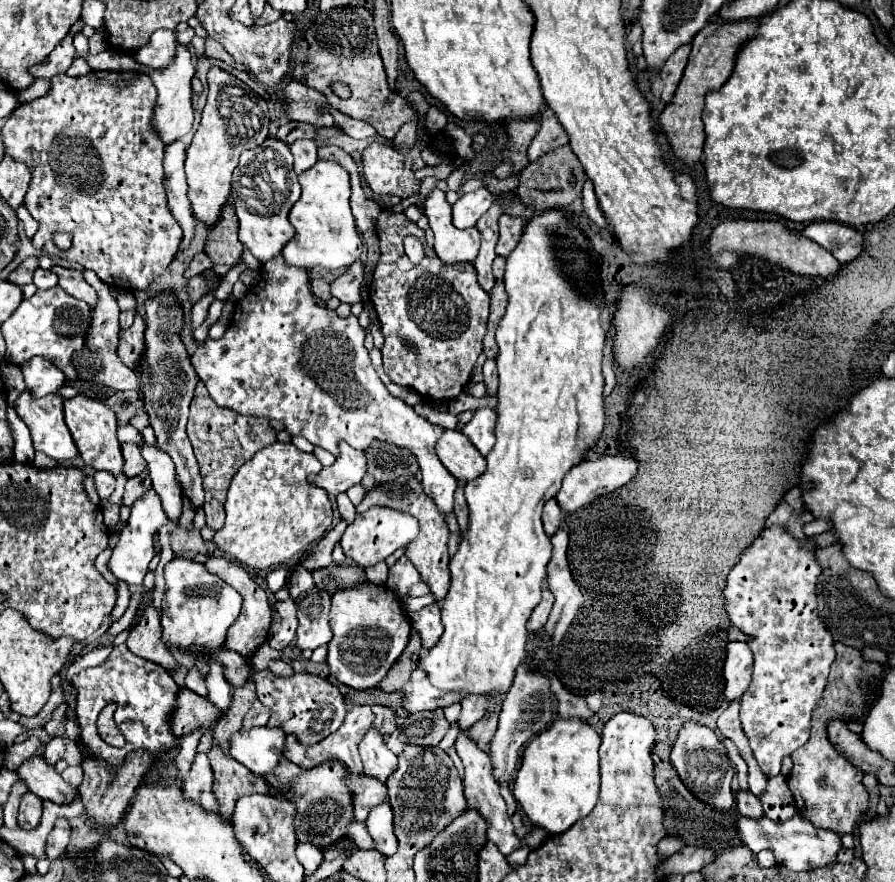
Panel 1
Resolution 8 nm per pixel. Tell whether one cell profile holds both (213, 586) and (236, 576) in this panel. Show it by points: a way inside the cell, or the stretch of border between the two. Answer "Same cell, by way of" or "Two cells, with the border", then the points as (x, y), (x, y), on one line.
Two cells, with the border (205, 565), (206, 569), (209, 569), (214, 575), (220, 577), (222, 581), (234, 587), (243, 599), (239, 619), (230, 625), (225, 644)

